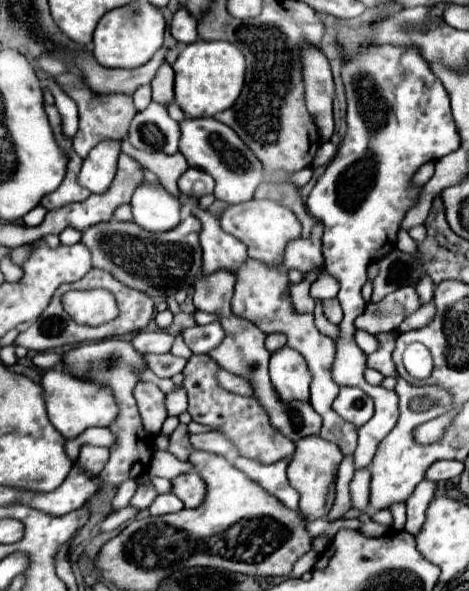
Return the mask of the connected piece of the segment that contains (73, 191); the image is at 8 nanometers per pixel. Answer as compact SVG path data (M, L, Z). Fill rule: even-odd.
M46 104L46 114L50 118L50 124L54 128L54 136L56 136L58 144L62 146L62 150L70 158L66 178L62 180L62 184L58 186L58 190L54 190L52 194L46 194L42 198L42 202L40 202L40 206L44 206L46 210L52 210L52 208L60 208L60 206L70 204L70 202L82 202L82 200L86 200L90 196L90 190L78 184L78 172L80 172L80 166L82 166L82 158L74 152L72 140L68 136L64 136L64 132L62 132L62 118L60 118L56 106Z

